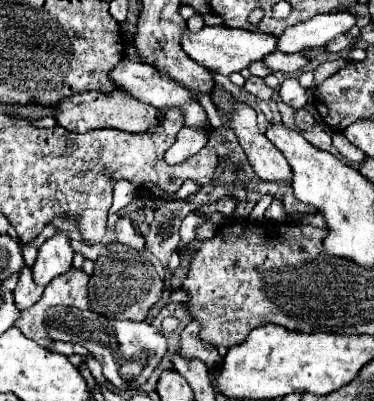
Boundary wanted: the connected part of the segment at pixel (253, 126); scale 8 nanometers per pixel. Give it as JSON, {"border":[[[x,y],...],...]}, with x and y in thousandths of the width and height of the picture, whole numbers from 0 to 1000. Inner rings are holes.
{"border":[[[572,214],[572,244],[578,259],[588,264],[588,274],[599,274],[615,289],[615,319],[626,324],[626,334],[642,349],[647,374],[663,389],[663,404],[674,409],[684,439],[706,454],[749,454],[749,459],[775,459],[781,454],[781,419],[775,409],[759,399],[759,384],[690,324],[690,304],[684,304],[684,279],[658,264],[658,259],[631,259],[588,214]]]}

